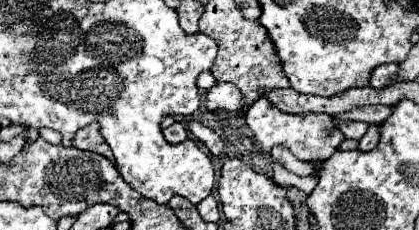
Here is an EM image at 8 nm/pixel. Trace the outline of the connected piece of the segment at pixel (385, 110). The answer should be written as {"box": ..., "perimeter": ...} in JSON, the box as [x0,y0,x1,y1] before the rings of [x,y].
{"box":[333,105,391,125],"perimeter":[[[373,105],[373,107],[359,107],[359,109],[353,109],[353,111],[347,111],[339,117],[333,117],[335,125],[339,121],[345,121],[345,119],[353,119],[353,121],[365,121],[369,125],[381,125],[389,115],[391,115],[391,105]]]}

